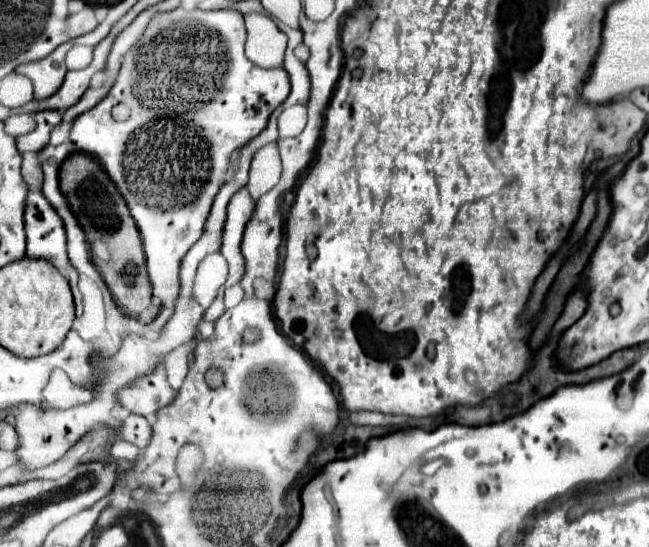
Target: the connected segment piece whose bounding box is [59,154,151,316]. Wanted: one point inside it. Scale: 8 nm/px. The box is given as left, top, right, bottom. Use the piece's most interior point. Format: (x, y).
(115, 243)

